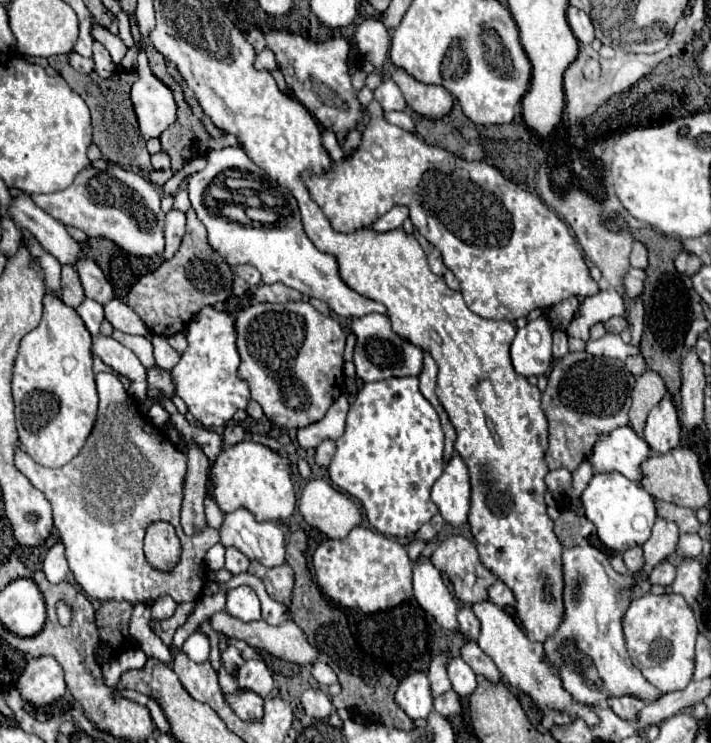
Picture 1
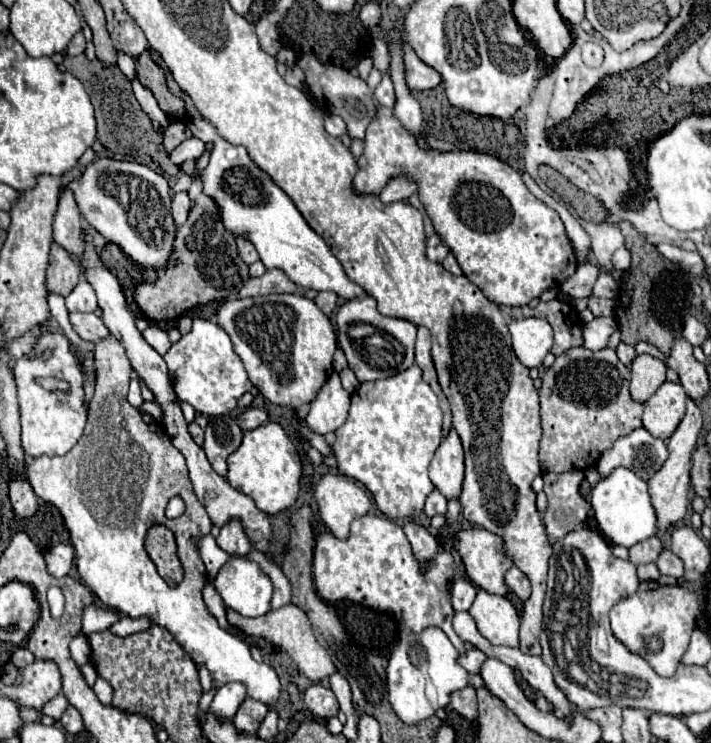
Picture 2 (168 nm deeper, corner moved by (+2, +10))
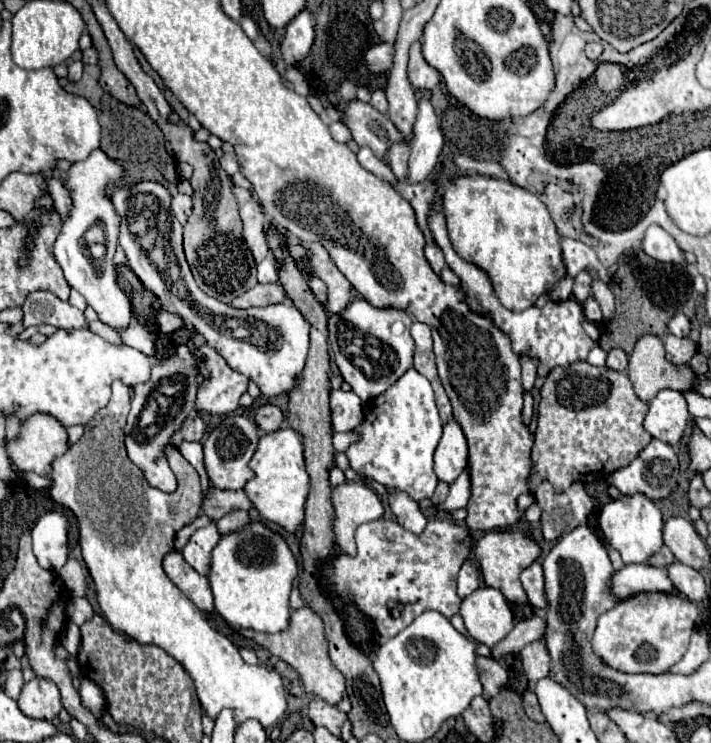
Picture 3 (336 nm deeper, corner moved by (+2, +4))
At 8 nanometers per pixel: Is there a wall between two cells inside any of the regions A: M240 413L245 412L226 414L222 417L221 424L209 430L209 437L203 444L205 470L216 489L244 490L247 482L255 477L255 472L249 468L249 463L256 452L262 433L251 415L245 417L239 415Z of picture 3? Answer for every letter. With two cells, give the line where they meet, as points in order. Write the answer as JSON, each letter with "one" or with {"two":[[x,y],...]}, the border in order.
{"A":"one"}

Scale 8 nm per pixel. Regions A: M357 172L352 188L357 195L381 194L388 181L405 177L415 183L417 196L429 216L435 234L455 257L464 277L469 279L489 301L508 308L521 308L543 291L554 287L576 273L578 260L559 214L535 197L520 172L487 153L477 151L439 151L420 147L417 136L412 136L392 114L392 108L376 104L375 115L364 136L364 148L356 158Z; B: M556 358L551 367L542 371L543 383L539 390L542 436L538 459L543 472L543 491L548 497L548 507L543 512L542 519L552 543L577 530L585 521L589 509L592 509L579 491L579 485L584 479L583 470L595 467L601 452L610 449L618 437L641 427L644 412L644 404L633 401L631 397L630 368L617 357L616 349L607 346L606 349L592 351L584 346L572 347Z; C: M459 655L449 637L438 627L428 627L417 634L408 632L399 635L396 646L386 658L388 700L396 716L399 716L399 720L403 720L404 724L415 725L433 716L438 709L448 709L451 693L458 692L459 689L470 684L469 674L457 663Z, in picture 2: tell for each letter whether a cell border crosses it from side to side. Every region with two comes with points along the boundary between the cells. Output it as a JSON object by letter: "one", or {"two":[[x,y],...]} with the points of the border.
{"A":"one","B":{"two":[[582,471],[574,469],[562,472],[545,471],[543,473]]},"C":"one"}

